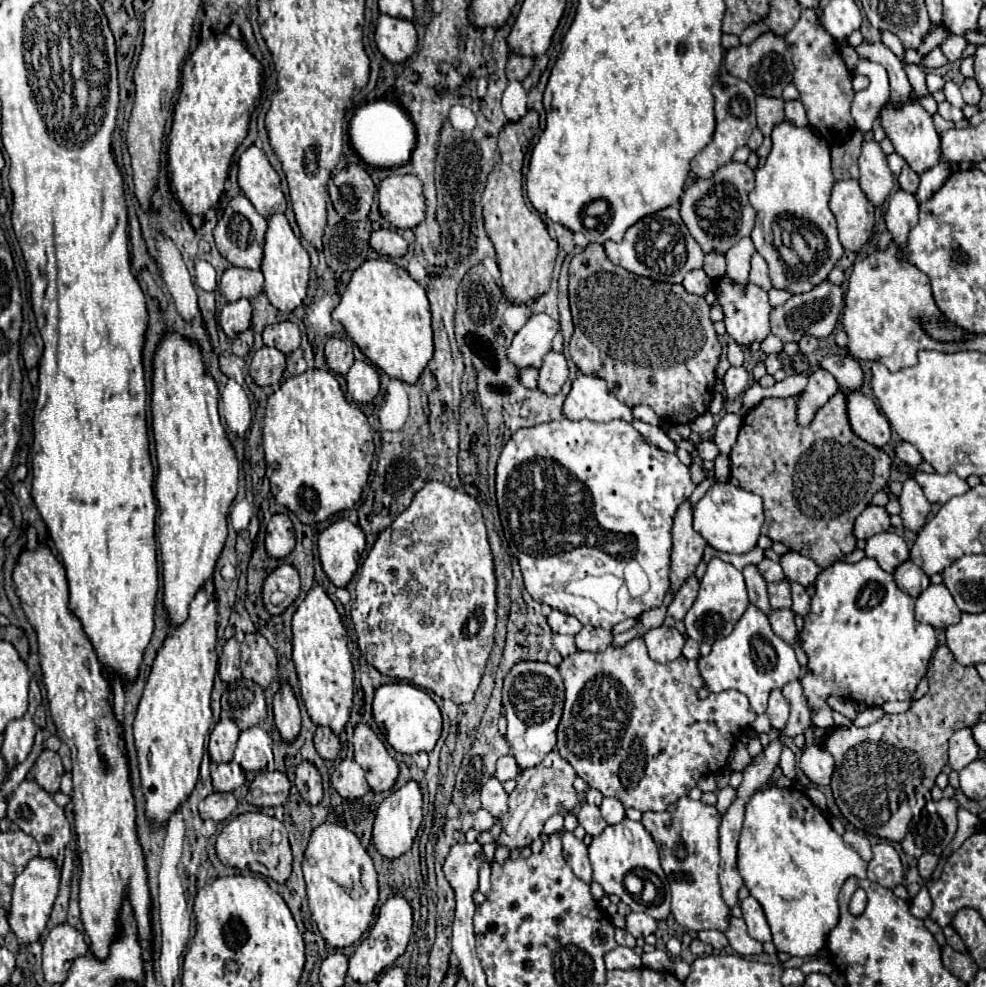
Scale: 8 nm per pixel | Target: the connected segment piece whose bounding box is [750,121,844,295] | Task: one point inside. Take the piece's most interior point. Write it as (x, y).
(789, 184)

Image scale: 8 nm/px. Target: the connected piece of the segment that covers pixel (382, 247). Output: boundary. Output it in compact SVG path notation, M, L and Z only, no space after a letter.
M378 229L370 235L370 245L384 257L402 257L408 249L406 241L394 229Z

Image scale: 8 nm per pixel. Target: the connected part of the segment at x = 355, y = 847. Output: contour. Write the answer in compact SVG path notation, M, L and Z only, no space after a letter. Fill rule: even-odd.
M334 823L318 825L304 851L302 871L306 879L308 907L326 943L342 949L358 941L372 921L374 905L378 903L378 881L374 863L356 833Z

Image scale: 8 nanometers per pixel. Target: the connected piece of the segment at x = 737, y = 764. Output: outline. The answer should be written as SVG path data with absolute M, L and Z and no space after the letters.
M742 743L734 745L734 751L730 753L730 767L732 771L744 771L744 767L748 767L748 763L752 763L752 757L748 755L746 747Z

